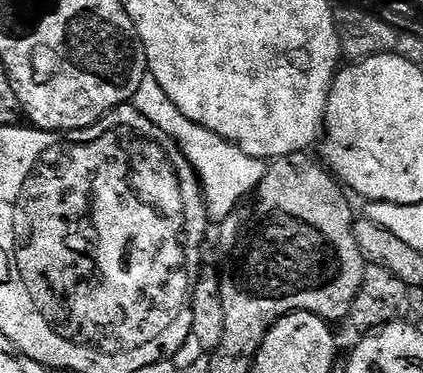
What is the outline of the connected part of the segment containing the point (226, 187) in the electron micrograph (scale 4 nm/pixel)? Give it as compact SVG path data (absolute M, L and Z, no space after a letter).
M146 74L143 82L139 82L139 90L135 90L131 103L139 110L139 114L143 114L143 118L159 126L162 136L170 136L181 147L181 153L187 158L187 162L191 162L195 175L201 179L201 187L205 193L203 208L204 211L209 211L211 219L218 222L230 219L245 194L254 193L263 182L266 161L243 154L243 150L219 138L219 134L187 118L187 114L183 114L183 110L179 110L179 106L171 102L163 86L159 86L153 76Z

